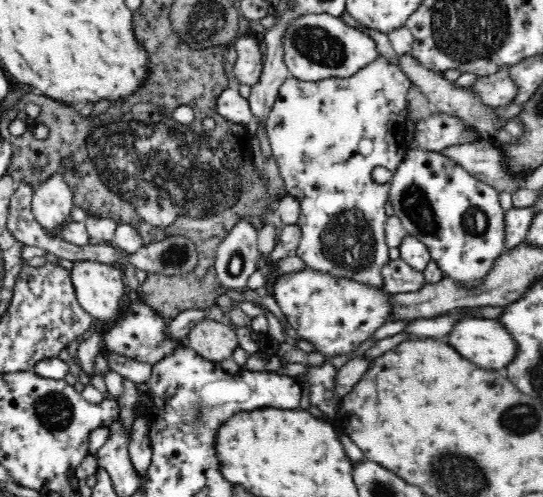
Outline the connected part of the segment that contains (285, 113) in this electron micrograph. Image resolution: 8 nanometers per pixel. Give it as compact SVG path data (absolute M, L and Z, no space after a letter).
M379 54L373 63L349 78L307 82L290 76L279 88L266 130L285 190L300 204L296 223L301 229L301 238L296 255L305 261L309 269L355 280L365 286L383 288L383 268L391 260L385 242L388 216L384 209L390 180L379 184L373 180L371 171L375 166L383 166L395 172L405 158L407 147L404 136L409 121L407 95L411 86L408 76Z

